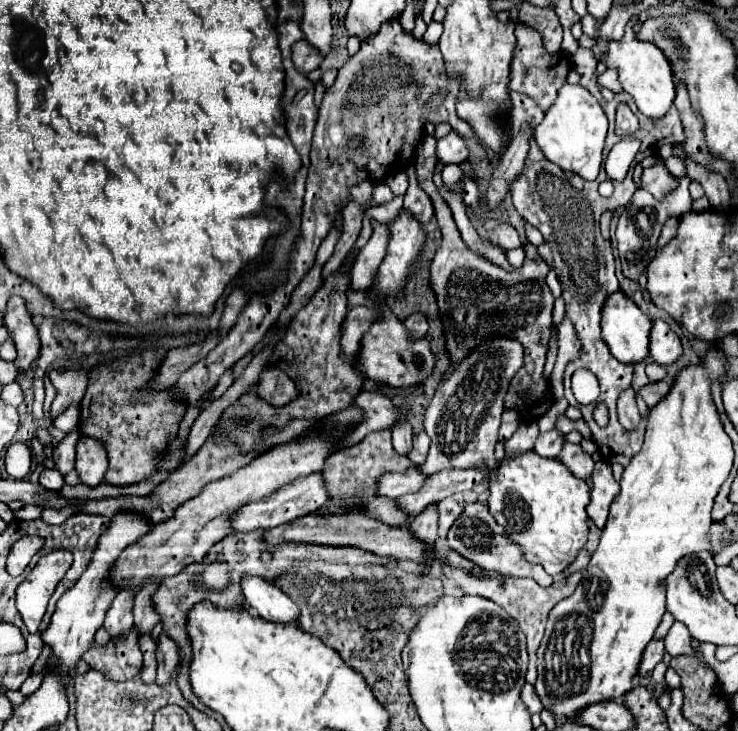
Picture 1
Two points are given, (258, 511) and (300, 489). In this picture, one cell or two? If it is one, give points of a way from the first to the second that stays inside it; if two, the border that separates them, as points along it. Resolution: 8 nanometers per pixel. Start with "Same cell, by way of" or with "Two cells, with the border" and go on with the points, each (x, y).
Same cell, by way of (279, 502)

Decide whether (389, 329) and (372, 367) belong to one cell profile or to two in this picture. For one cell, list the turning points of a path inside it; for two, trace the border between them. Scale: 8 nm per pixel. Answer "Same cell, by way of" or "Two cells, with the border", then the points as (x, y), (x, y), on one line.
Same cell, by way of (372, 345)

